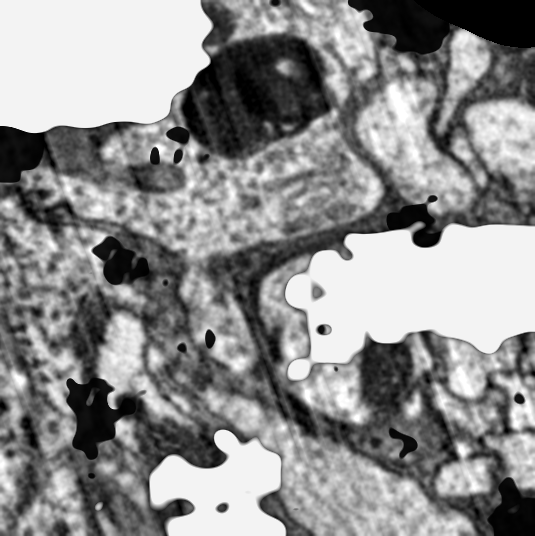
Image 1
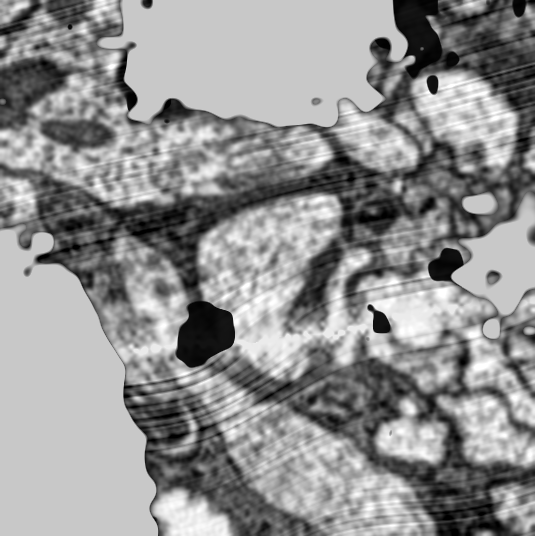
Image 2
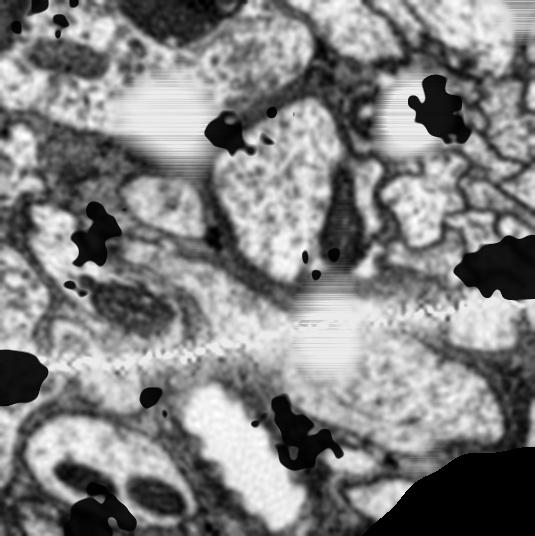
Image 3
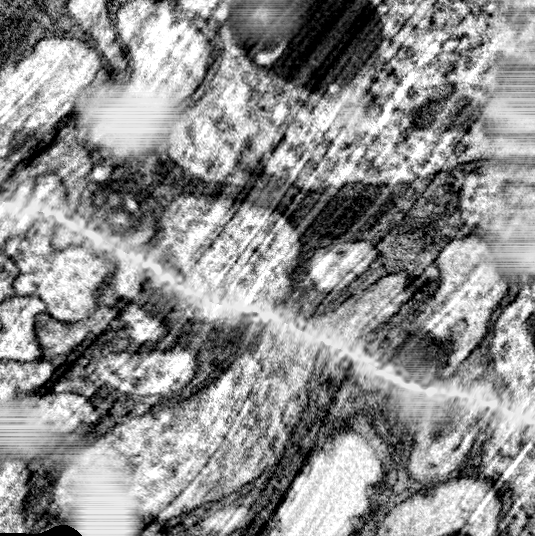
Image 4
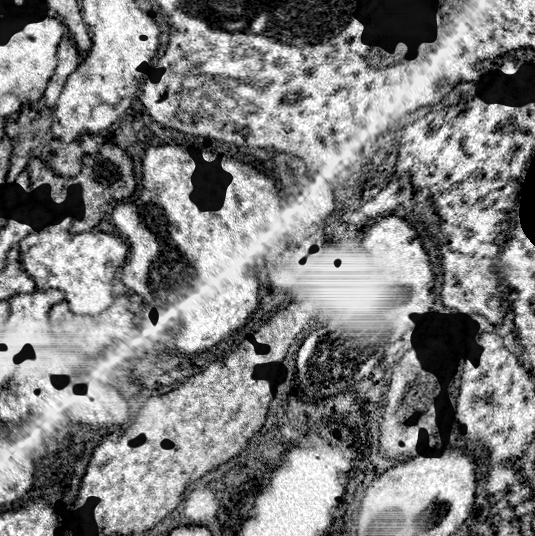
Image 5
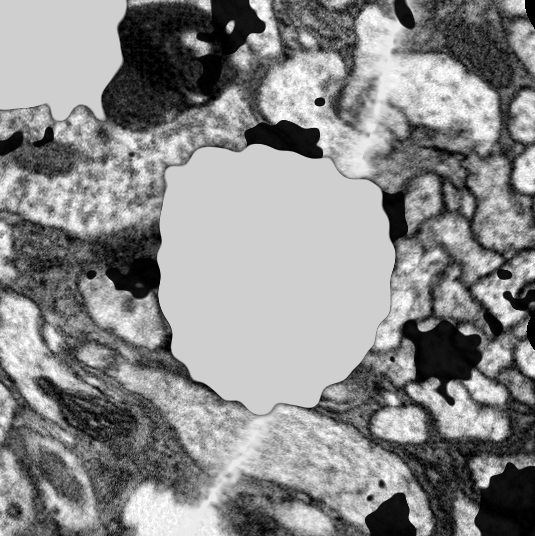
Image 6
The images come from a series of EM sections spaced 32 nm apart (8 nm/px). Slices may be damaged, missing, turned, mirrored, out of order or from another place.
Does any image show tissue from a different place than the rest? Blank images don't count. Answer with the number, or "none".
none

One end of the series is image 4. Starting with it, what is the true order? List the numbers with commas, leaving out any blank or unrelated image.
4, 3, 6, 2, 1, 5

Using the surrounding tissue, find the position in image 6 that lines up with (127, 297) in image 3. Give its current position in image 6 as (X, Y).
(87, 403)

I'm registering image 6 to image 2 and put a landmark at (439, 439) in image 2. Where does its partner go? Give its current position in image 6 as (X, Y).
(417, 421)

